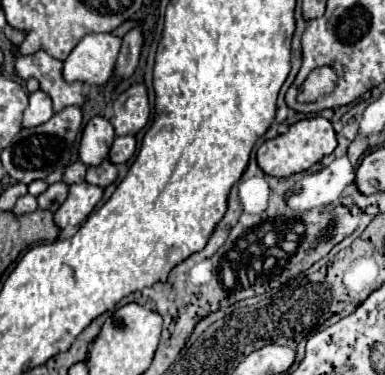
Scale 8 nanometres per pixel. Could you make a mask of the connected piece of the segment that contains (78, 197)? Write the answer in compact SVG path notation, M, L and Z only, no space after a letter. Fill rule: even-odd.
M86 181L70 185L66 201L54 213L54 223L60 229L64 229L66 225L74 227L82 225L100 199L102 199L102 189L96 185L88 185Z

